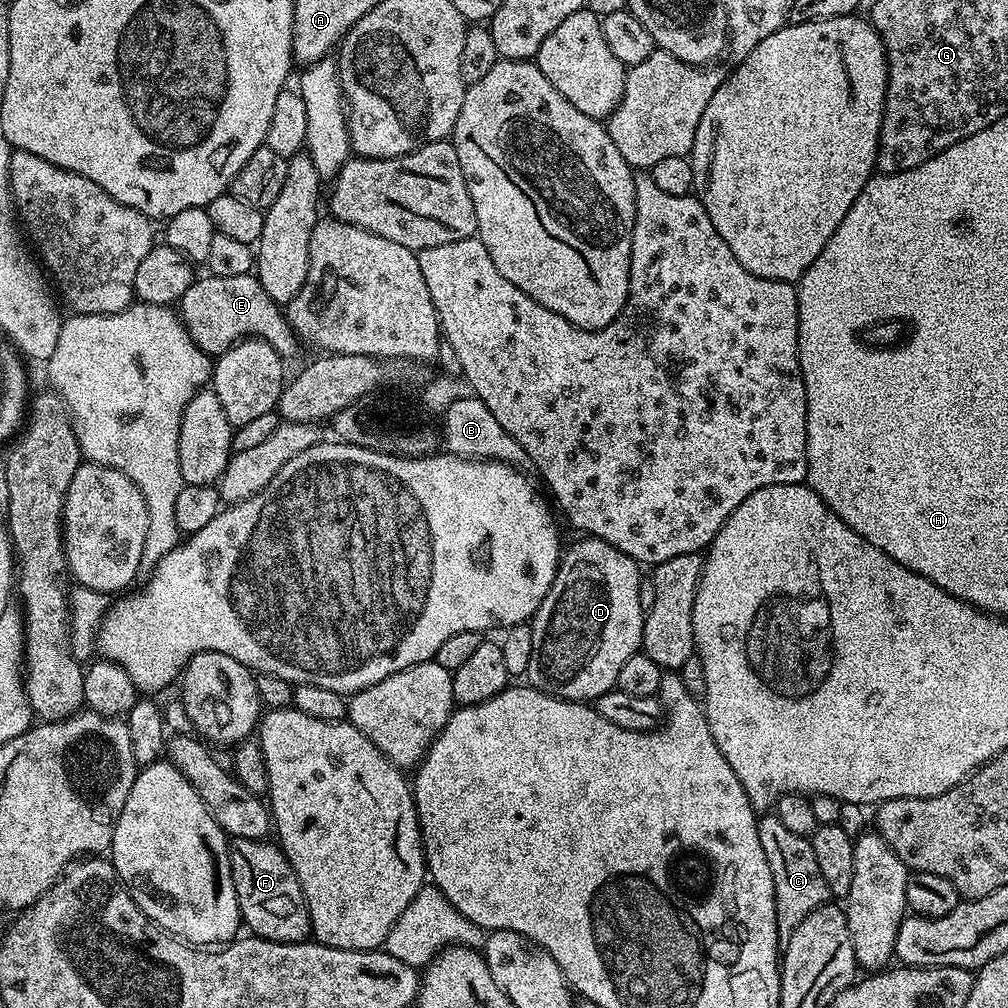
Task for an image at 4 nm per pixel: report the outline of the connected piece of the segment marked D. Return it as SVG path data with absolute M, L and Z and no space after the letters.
M585 535L580 539L584 540L578 541L577 544L572 545L569 550L567 547L567 550L561 555L560 567L556 570L554 582L550 586L546 598L542 598L542 602L538 606L535 616L533 616L530 621L532 633L534 634L534 654L530 654L530 666L528 667L526 680L531 687L538 689L539 692L545 692L551 696L558 696L562 700L594 702L602 694L606 694L616 688L618 670L622 670L624 663L630 659L630 654L641 651L644 643L644 617L646 615L646 609L644 609L640 601L641 565L637 564L634 558L630 558L630 554L624 554L622 550L610 546L610 542L599 540L597 536Z

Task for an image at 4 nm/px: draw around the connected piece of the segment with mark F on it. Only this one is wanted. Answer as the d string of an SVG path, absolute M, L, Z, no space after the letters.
M235 838L228 845L230 870L243 927L248 928L251 935L260 936L264 940L283 944L307 941L312 923L308 917L306 898L302 894L298 874L294 874L279 843L268 843L267 839Z

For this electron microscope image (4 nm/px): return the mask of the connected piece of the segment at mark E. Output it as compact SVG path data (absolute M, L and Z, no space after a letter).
M211 274L193 279L190 290L178 302L180 320L190 338L209 358L220 356L235 346L237 340L265 340L281 358L289 358L302 348L290 326L285 309L262 290L262 282L249 274L238 278L218 278Z

